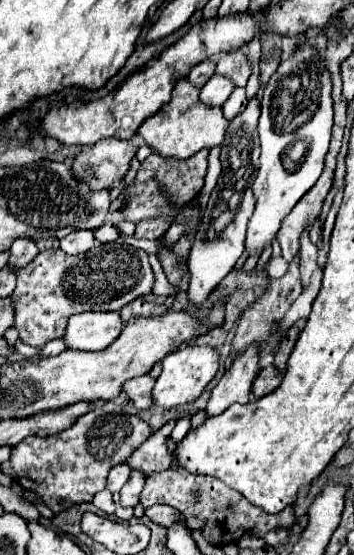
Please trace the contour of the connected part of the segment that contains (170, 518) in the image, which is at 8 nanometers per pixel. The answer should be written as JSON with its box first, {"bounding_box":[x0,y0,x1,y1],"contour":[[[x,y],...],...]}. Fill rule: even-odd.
{"bounding_box":[145,504,191,532],"contour":[[[156,504],[149,507],[148,509],[145,509],[145,515],[152,522],[163,526],[180,523],[191,532],[191,530],[187,527],[185,517],[177,509],[168,505]]]}

